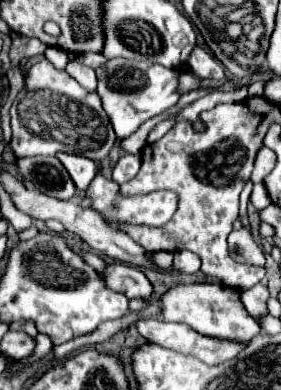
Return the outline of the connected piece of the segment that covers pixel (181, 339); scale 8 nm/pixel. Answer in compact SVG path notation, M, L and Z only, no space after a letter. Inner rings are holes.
M140 319L136 327L146 341L176 349L186 355L194 355L208 365L218 365L222 361L234 359L248 345L242 341L218 341L216 337L194 333L194 329L190 329L188 325L166 323L160 319Z

